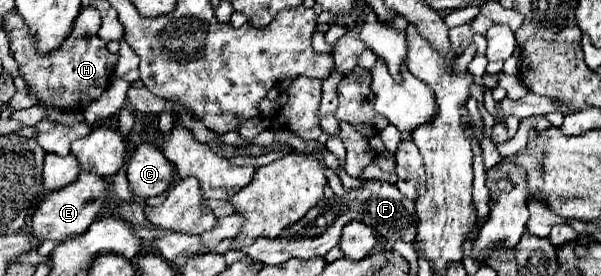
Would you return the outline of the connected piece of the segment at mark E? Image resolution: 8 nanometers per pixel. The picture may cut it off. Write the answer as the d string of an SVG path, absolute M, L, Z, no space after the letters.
M79 173L77 181L65 185L59 191L51 191L45 195L45 199L41 201L41 205L37 207L37 211L33 213L33 223L31 223L31 231L35 237L43 237L43 239L55 239L55 241L63 241L67 237L79 235L83 233L95 219L97 213L107 205L107 193L109 193L109 183L103 177L95 177L95 173Z

